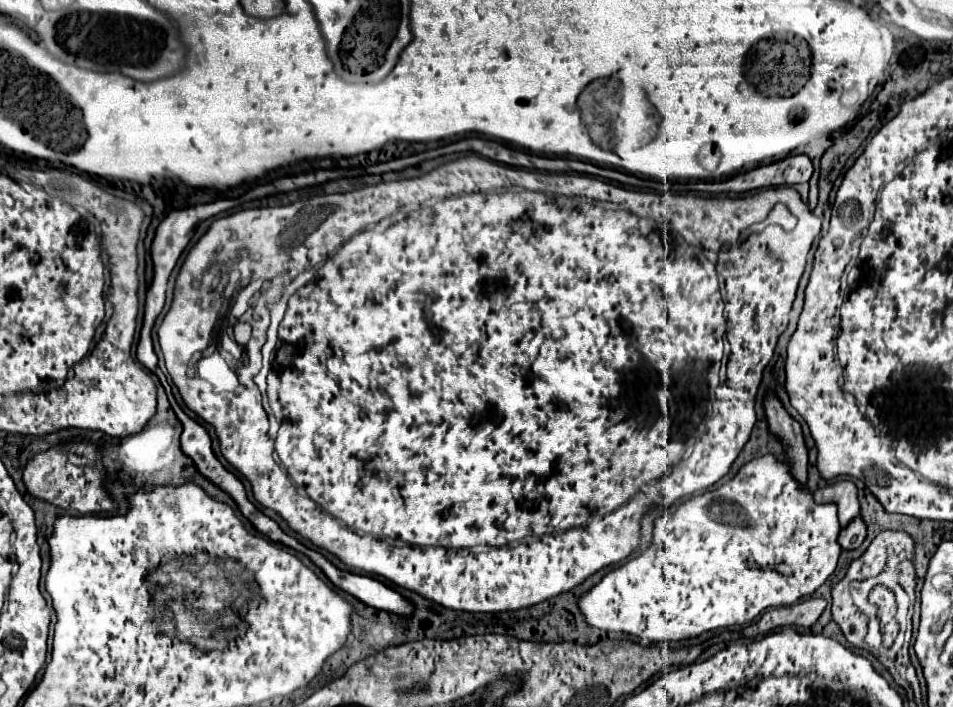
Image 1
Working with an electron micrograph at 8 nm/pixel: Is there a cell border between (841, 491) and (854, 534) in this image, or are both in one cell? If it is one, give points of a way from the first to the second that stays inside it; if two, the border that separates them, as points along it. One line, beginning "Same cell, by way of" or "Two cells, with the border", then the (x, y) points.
Two cells, with the border (841, 529), (844, 529), (846, 526), (848, 526), (848, 524), (852, 522), (852, 520), (855, 520), (859, 515)

